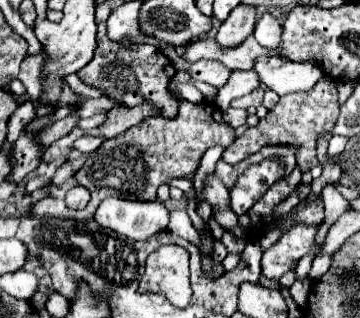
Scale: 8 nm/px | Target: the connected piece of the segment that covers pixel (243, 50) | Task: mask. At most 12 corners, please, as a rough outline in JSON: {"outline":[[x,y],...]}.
{"outline":[[254,36],[222,50],[212,38],[208,58],[230,70],[250,70],[258,56],[272,56]]}

